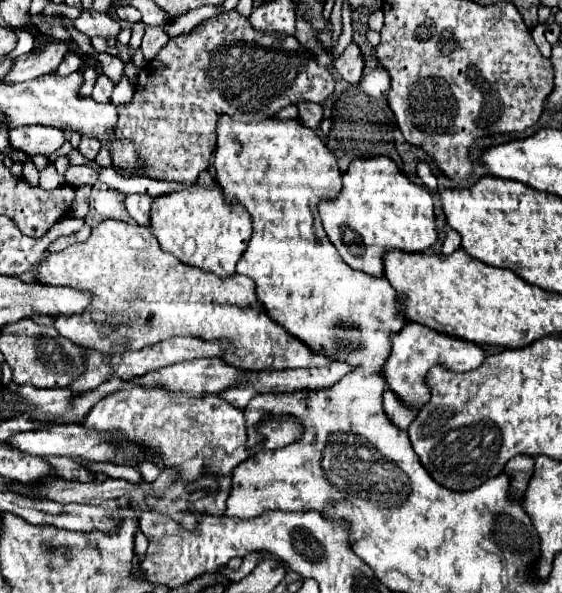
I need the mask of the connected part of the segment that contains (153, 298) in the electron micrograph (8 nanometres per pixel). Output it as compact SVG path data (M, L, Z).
M106 219L100 225L92 227L92 233L86 241L74 243L68 249L42 259L42 263L34 271L34 281L44 285L66 285L72 289L88 291L92 295L92 301L86 311L74 317L54 317L54 327L62 337L70 339L74 345L102 351L102 355L122 355L124 351L138 351L142 347L160 343L176 335L190 335L200 337L204 341L228 341L228 347L222 355L224 363L248 371L322 367L330 363L324 355L308 351L306 345L290 337L278 323L274 323L266 315L266 311L256 303L252 279L244 275L218 279L208 271L184 265L158 247L158 241L148 227Z

